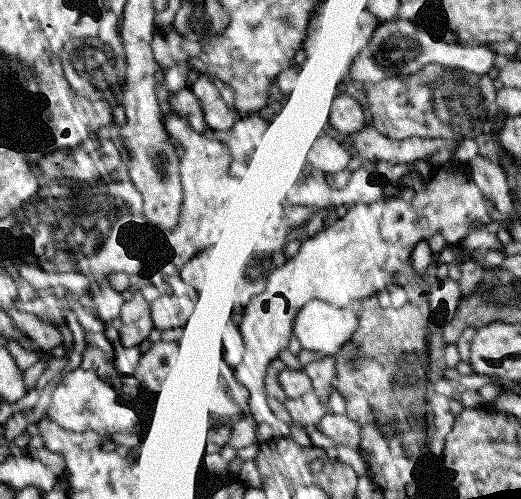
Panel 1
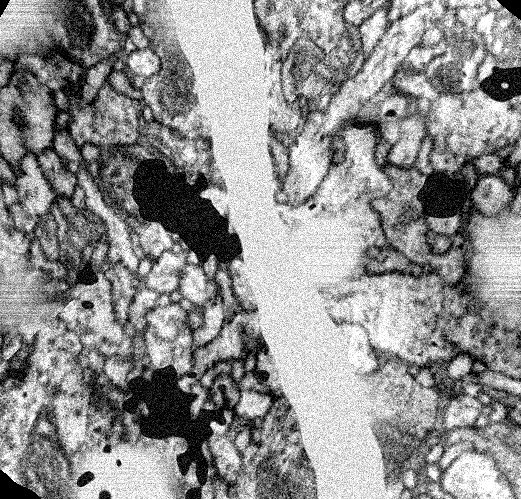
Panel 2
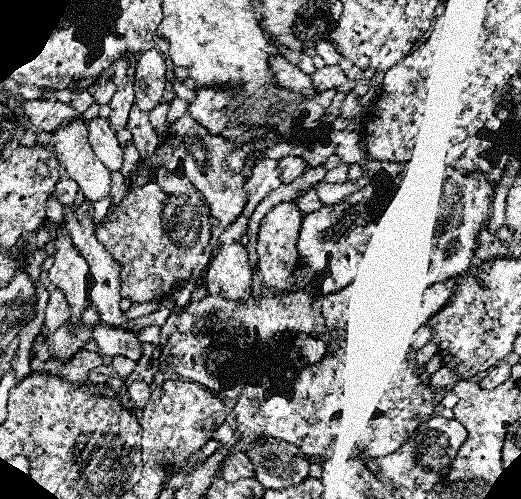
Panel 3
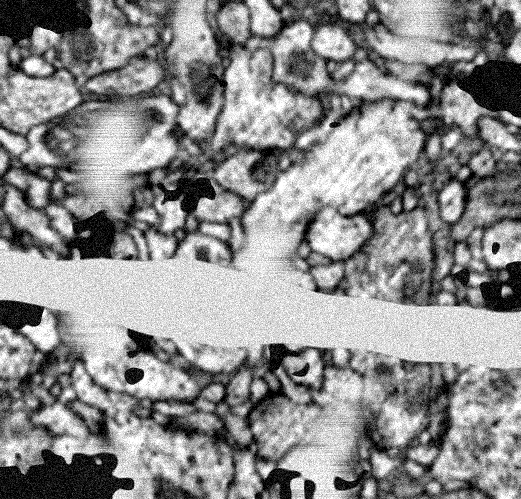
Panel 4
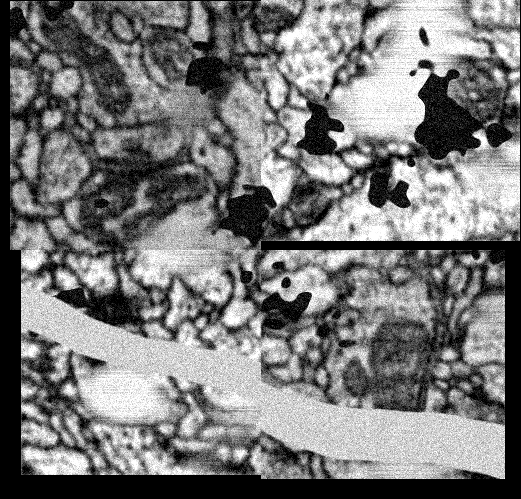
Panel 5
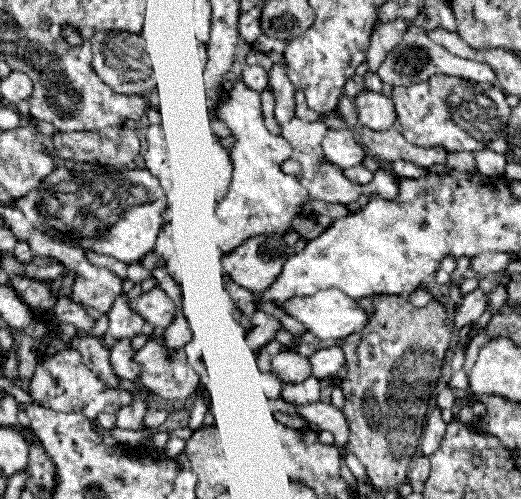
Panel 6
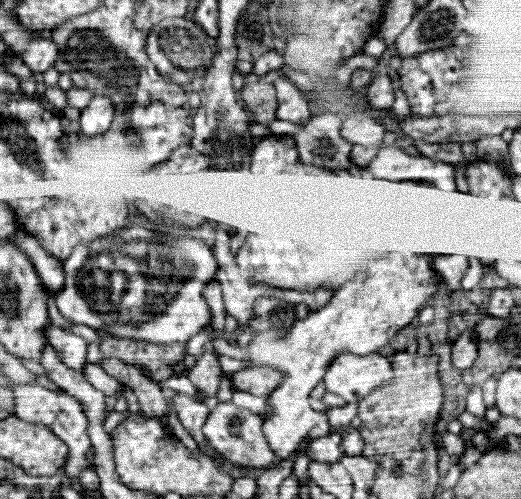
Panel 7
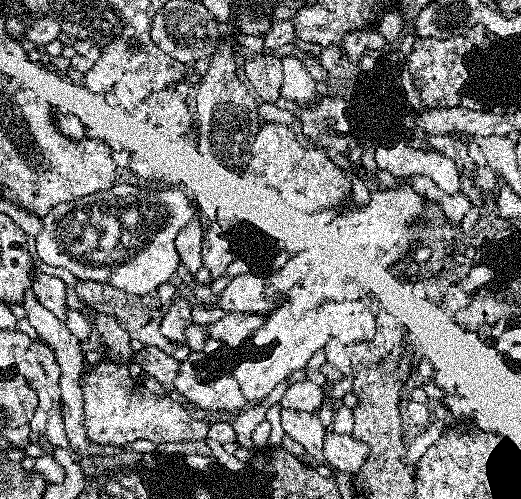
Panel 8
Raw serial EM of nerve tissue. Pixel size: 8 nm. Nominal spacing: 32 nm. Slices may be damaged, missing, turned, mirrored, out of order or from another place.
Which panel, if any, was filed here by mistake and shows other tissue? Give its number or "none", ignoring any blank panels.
3

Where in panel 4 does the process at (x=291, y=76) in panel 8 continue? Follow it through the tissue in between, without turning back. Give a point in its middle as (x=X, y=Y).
(x=265, y=21)

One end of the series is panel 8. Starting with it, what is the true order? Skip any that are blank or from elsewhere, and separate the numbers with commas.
8, 7, 4, 1, 2, 6, 5

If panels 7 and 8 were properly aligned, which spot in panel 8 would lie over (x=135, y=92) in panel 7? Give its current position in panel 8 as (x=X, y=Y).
(x=118, y=41)

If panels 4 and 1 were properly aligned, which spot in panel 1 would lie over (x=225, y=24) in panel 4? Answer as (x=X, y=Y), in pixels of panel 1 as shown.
(x=176, y=110)

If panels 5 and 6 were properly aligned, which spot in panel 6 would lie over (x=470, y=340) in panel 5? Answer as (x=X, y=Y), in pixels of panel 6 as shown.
(x=481, y=366)

